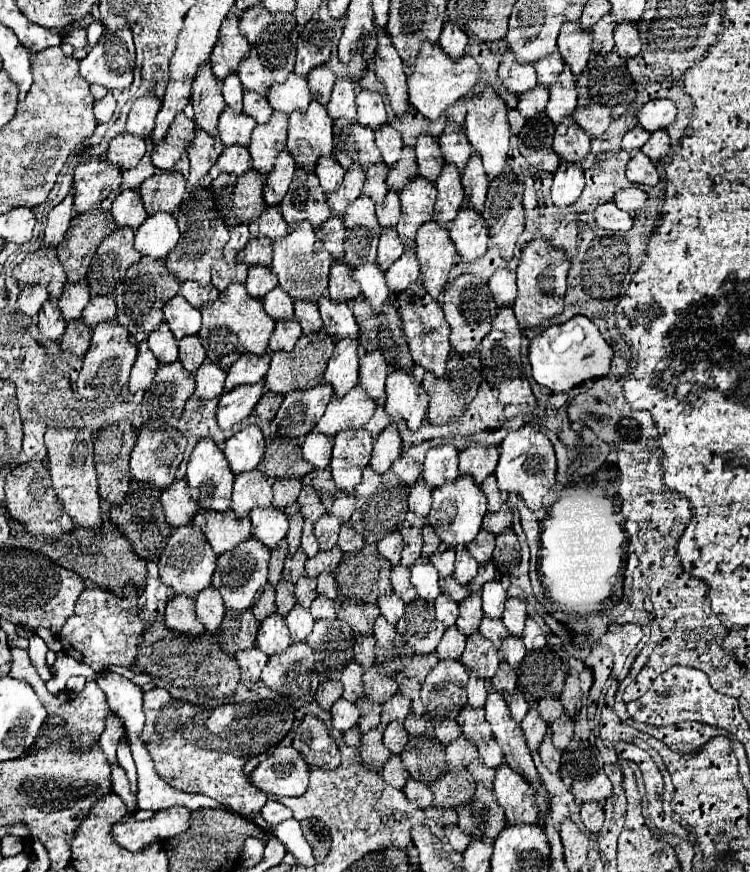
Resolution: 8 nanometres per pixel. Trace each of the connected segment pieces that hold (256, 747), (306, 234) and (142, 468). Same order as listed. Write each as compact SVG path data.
M155 687L145 693L143 709L147 709L147 721L141 739L145 739L161 779L177 791L213 797L247 819L253 813L261 813L267 795L247 781L243 765L249 757L265 753L271 743L275 747L289 733L293 725L293 707L289 703L279 699L255 705L223 705L205 711L171 699L165 687Z
M301 223L299 227L291 229L285 239L275 241L273 249L273 263L271 271L279 279L279 287L289 293L291 299L313 299L319 301L321 295L327 293L327 281L331 271L331 257L327 251L315 251L315 229L309 223Z
M141 429L131 451L131 479L151 483L165 491L175 481L175 471L183 461L187 439L179 431Z

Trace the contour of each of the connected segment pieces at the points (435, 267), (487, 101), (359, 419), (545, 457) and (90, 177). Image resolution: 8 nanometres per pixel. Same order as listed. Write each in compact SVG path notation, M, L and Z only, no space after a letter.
M435 221L425 223L415 239L415 251L421 267L421 283L433 299L441 299L441 291L449 283L449 271L455 257L449 231L437 227Z
M485 89L479 95L473 95L467 99L467 121L465 121L465 133L469 139L469 145L473 151L481 155L485 173L489 181L499 177L505 167L507 149L509 149L509 123L507 123L507 109L503 99L497 97L495 91Z
M355 385L345 397L333 397L327 405L325 415L315 425L315 431L323 435L337 435L339 431L351 431L363 427L375 413L373 399L363 391L363 387Z
M525 425L519 431L507 433L505 441L501 443L499 463L495 469L497 487L501 493L505 495L515 493L525 501L525 505L531 511L537 511L541 509L545 493L555 485L555 475L557 475L557 465L555 465L553 445L537 425Z
M89 159L75 169L73 191L75 191L75 213L83 215L95 209L103 199L121 187L121 169L107 163L105 159Z

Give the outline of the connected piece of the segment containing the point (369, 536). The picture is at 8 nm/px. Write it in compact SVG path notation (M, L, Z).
M367 467L363 471L363 481L355 489L357 505L349 525L359 535L363 535L365 543L379 543L385 535L397 531L403 525L407 515L407 497L409 497L409 487L401 479L397 479L391 471L387 471L385 475L377 475Z

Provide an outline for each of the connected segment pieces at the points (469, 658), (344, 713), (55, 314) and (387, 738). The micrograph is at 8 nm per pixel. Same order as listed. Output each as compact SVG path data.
M479 633L467 639L467 649L461 655L461 663L469 673L475 673L483 681L491 681L499 669L499 651L491 641L483 639Z
M337 699L337 703L333 703L331 707L331 721L333 721L333 729L345 733L347 729L351 729L359 719L359 709L355 707L355 703L349 703L345 699Z
M45 301L41 311L39 311L39 323L37 323L41 335L49 341L59 341L63 331L65 331L65 321L57 309L57 305L53 305L51 301Z
M393 721L393 723L387 725L387 729L383 733L383 743L393 755L401 755L401 751L405 751L407 741L409 741L409 737L407 737L407 733L405 733L401 723Z

